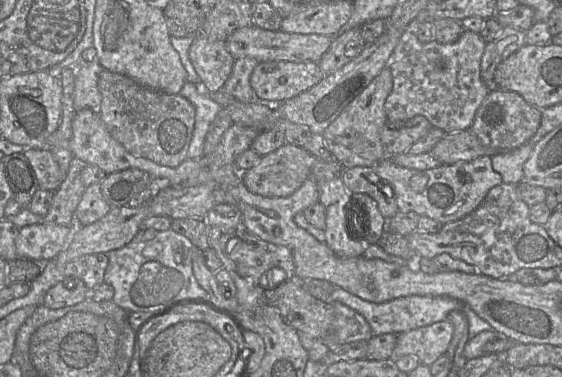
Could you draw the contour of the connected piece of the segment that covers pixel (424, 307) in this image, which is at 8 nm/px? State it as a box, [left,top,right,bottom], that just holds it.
[331,286,493,339]

